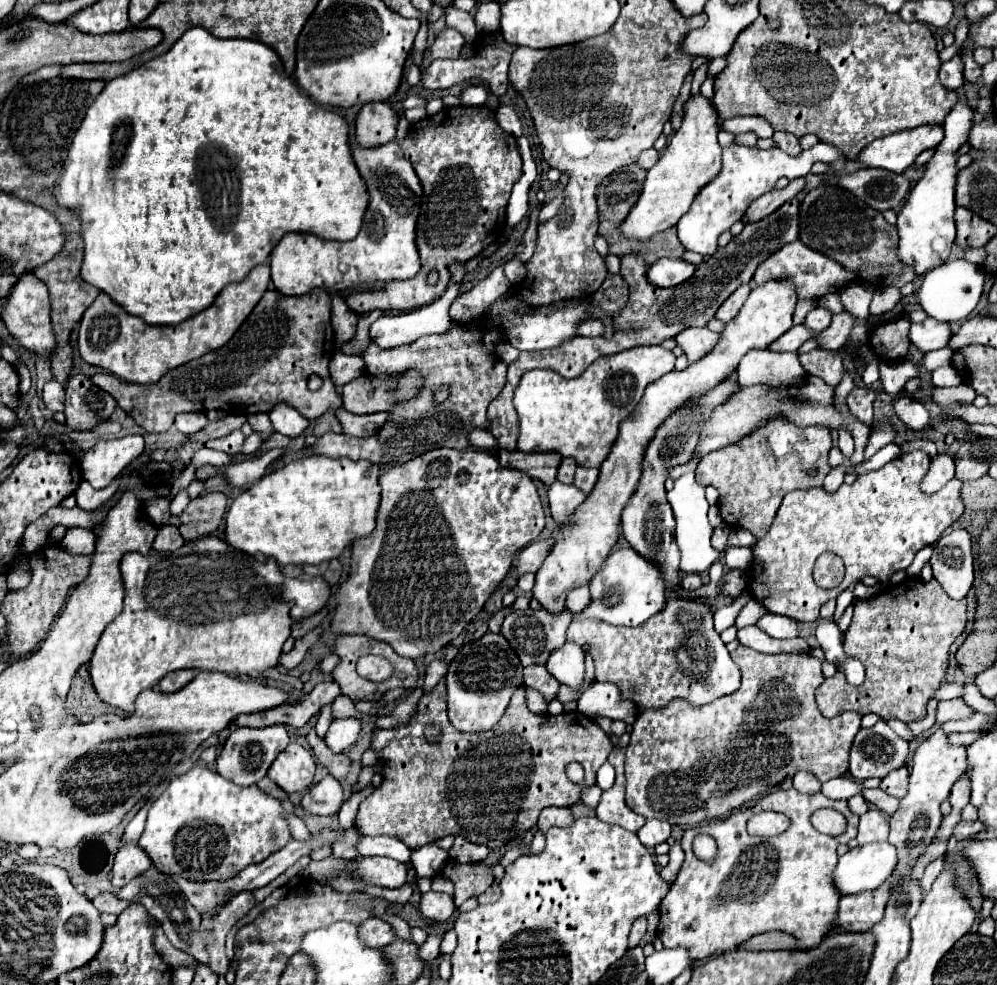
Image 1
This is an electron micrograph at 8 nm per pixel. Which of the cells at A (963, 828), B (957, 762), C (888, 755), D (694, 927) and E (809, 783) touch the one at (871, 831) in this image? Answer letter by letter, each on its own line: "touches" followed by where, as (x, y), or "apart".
A: apart
B: touches (889, 828)
C: apart
D: touches (857, 827)
E: apart

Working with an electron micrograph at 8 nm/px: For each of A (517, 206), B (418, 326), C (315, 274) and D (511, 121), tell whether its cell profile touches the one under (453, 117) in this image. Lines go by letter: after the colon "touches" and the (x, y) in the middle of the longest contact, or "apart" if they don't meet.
A: touches (515, 182)
B: touches (429, 302)
C: touches (419, 209)
D: touches (502, 127)

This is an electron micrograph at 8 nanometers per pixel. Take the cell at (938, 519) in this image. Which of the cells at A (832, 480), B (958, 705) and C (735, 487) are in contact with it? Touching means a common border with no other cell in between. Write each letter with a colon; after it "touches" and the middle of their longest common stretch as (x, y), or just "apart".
A: touches (833, 492)
B: apart
C: touches (782, 501)

